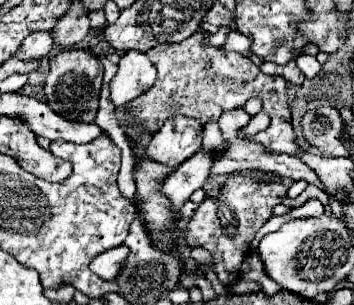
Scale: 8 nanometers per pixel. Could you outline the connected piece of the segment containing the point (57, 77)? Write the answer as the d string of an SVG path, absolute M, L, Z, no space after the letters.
M69 48L53 56L49 64L51 64L51 70L43 88L47 104L57 114L67 116L69 120L93 122L97 114L97 102L99 102L99 92L101 92L101 82L103 82L101 58L87 48Z

